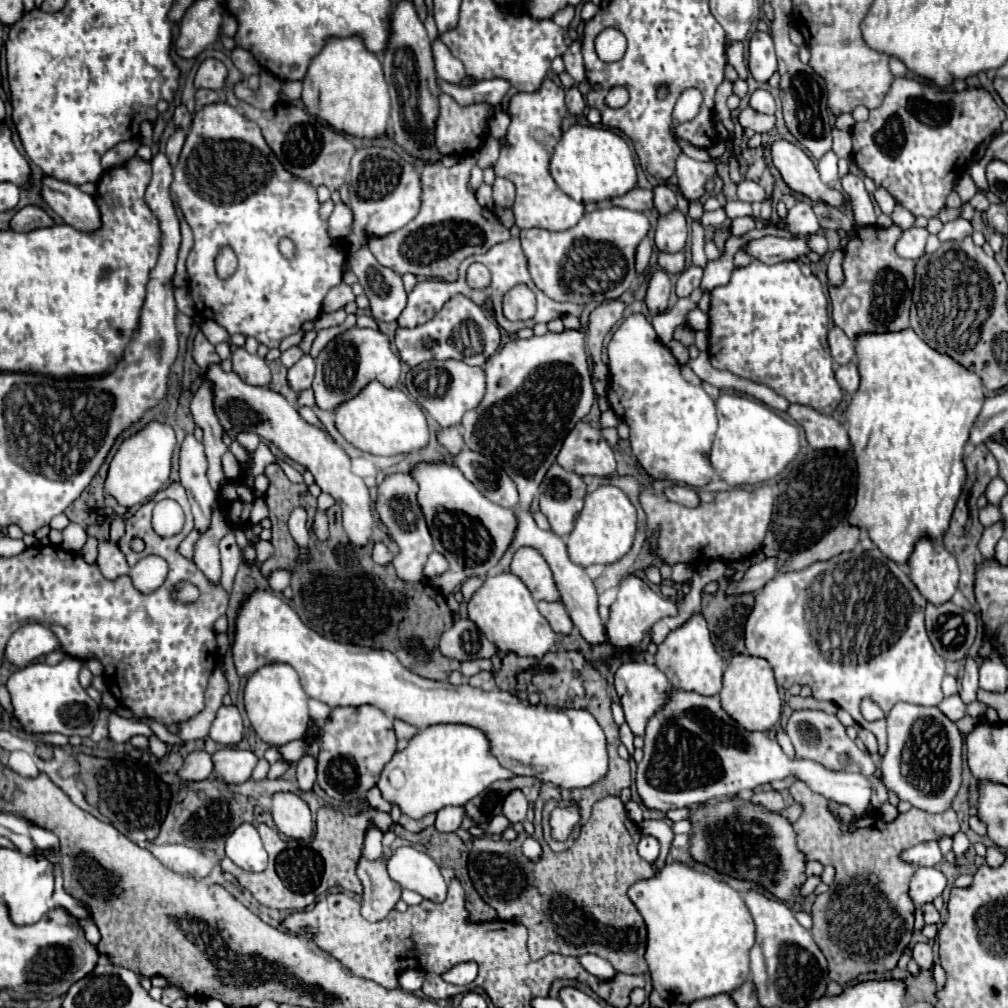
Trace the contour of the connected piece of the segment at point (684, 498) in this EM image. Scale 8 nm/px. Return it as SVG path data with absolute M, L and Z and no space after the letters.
M670 486L664 490L666 498L672 500L672 502L678 502L682 506L688 506L688 508L694 508L700 504L700 498L698 498L698 492L694 488L688 488L688 486Z

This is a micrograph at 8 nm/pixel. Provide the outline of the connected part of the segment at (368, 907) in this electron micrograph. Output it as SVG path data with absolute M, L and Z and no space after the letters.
M366 858L358 864L358 876L364 884L364 900L362 900L362 916L370 922L378 922L388 916L394 904L400 900L400 884L396 884L386 868L384 860L370 862Z

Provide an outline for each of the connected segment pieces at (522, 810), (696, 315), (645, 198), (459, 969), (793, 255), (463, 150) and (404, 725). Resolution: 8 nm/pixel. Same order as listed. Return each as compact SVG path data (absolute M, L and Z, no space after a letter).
M512 790L506 798L504 798L504 816L514 824L514 822L522 822L526 818L526 810L528 810L528 802L526 796L520 790Z
M694 308L692 312L688 312L686 316L686 324L694 330L706 330L708 328L708 316L700 310L700 308Z
M634 188L634 190L630 190L626 196L614 198L614 200L612 200L612 204L614 204L614 206L622 206L622 208L628 208L628 210L646 212L646 210L652 210L652 208L654 208L654 202L652 202L652 198L654 198L652 190Z
M466 962L466 964L454 966L450 972L446 972L444 980L458 984L458 986L464 986L464 984L470 984L476 978L476 972L478 972L478 966L474 962Z
M764 236L760 240L754 240L746 246L748 254L766 262L766 264L778 264L784 260L796 260L800 256L806 256L810 252L808 238L796 236L796 238L780 238L780 236Z
M440 94L440 116L436 122L438 150L442 154L474 154L484 140L490 116L490 104L460 108L450 96Z
M394 720L394 728L396 728L396 736L398 736L398 738L410 740L412 736L418 734L418 728L416 728L416 726L412 726L412 724L408 724L408 722L402 722L402 720Z

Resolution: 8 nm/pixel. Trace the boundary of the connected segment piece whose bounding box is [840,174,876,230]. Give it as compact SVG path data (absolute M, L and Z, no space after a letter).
M846 174L840 178L844 194L852 206L854 212L854 228L866 228L866 226L874 226L876 224L876 214L874 214L874 206L870 200L870 194L864 188L864 180L860 176L854 174Z

